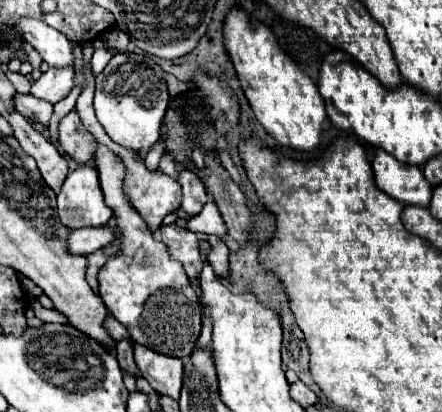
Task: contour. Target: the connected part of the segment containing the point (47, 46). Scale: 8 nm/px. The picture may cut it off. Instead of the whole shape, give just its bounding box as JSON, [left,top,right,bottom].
[18,20,74,68]

